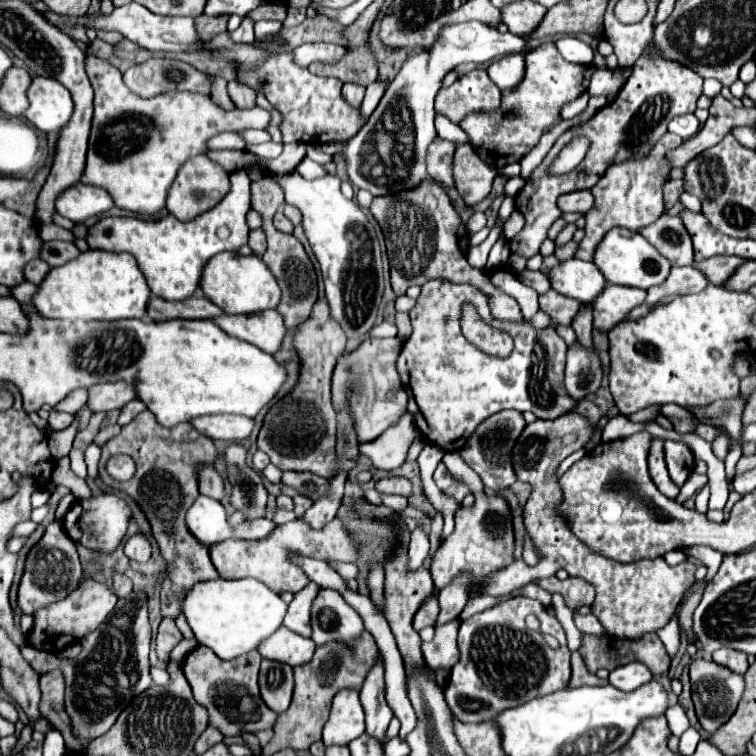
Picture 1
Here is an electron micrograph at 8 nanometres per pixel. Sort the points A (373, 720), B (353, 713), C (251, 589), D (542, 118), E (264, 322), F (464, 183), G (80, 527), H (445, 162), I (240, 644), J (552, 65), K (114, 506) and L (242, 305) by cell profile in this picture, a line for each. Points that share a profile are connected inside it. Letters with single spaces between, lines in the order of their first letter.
A
B
C I
D J
E
F
G K
H
L

